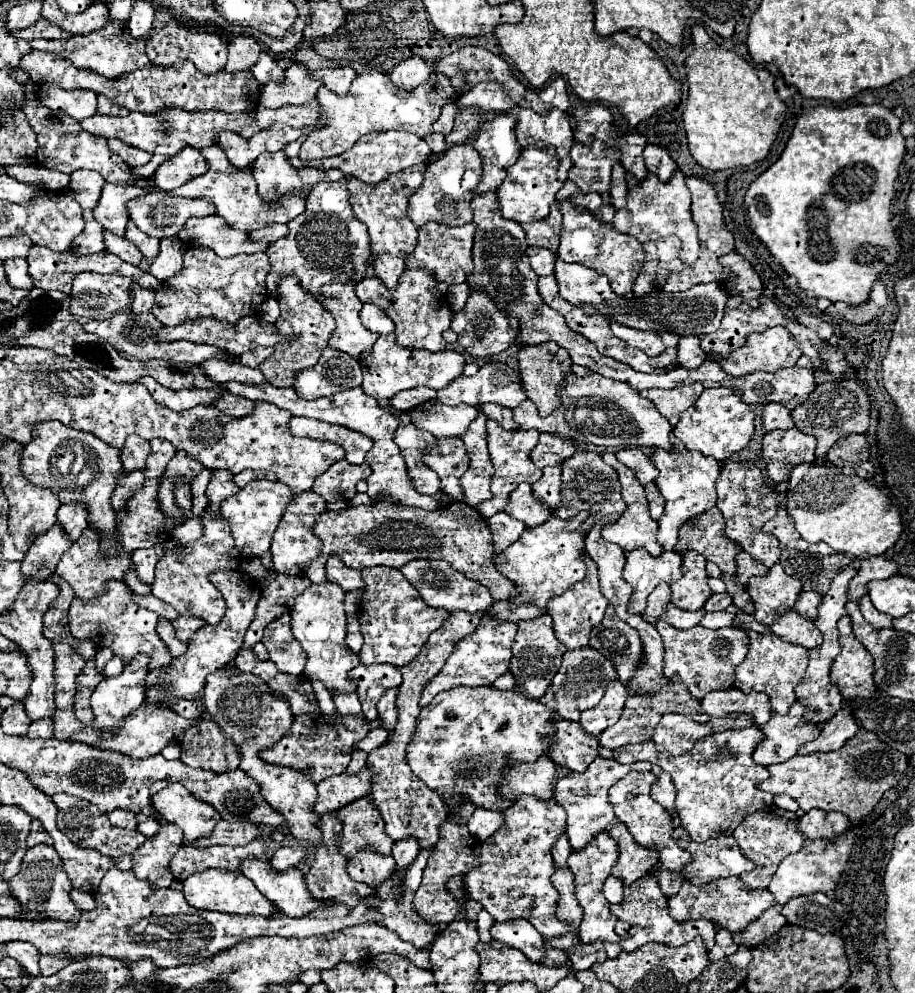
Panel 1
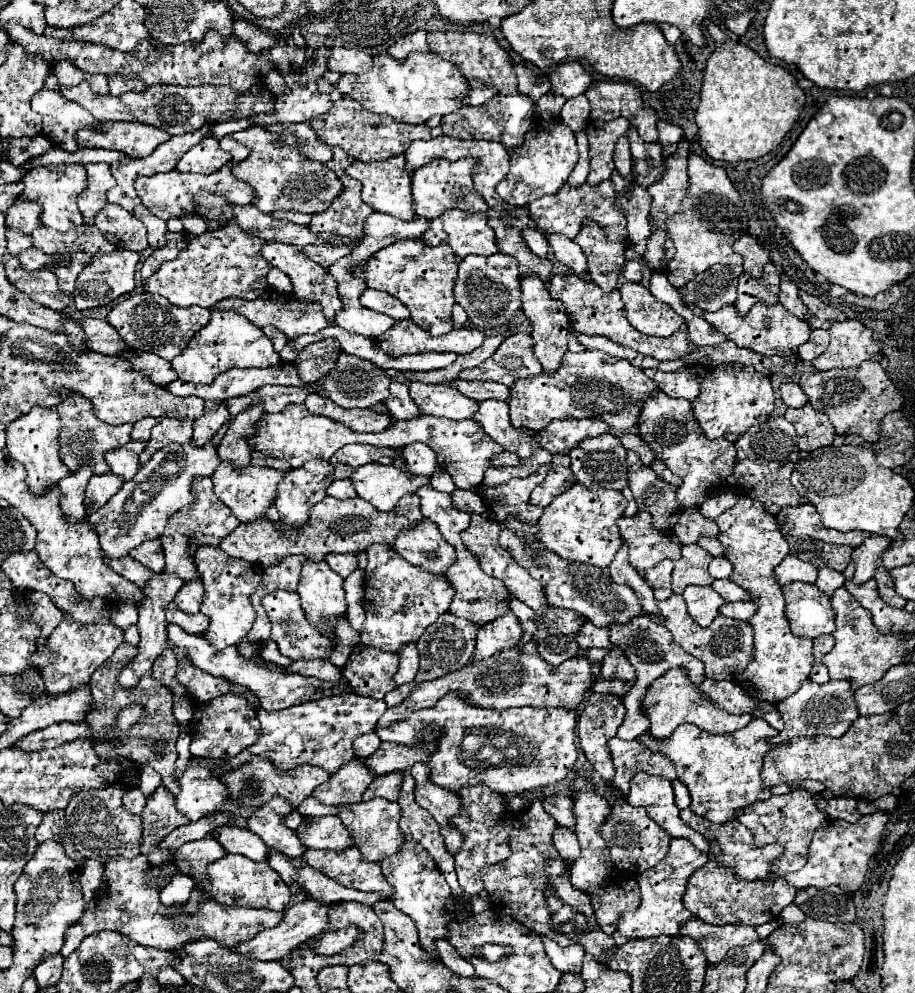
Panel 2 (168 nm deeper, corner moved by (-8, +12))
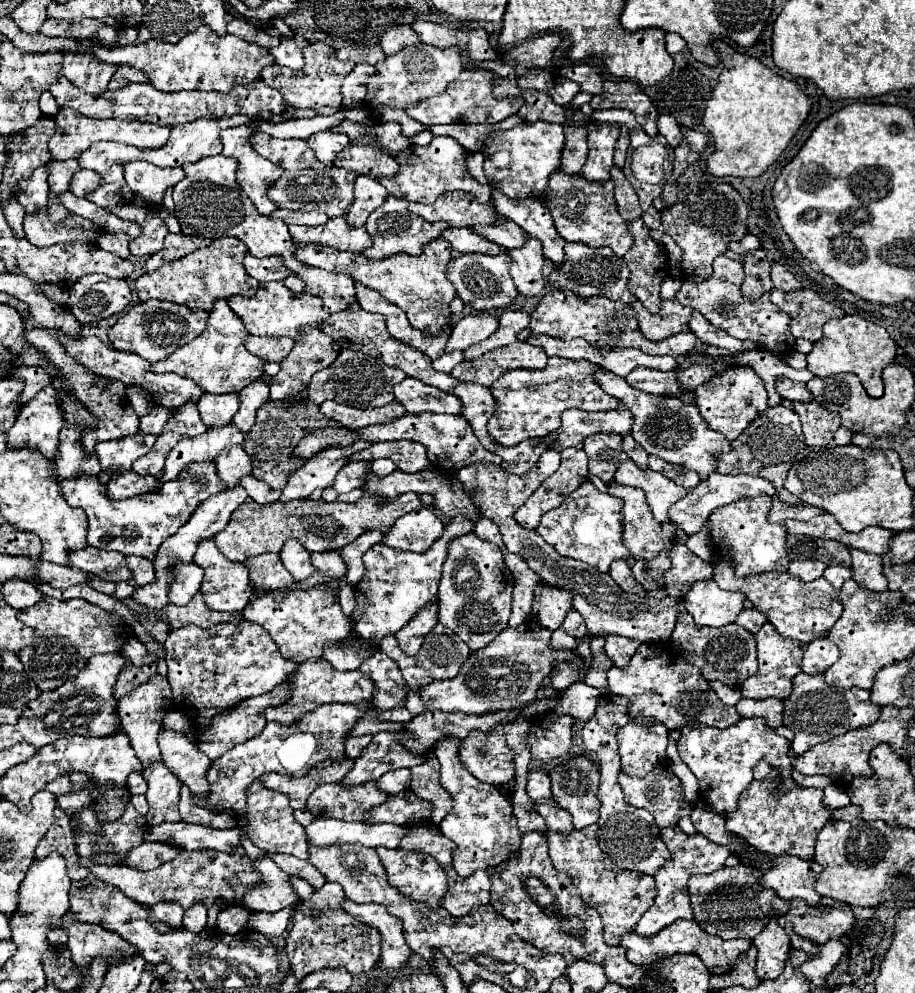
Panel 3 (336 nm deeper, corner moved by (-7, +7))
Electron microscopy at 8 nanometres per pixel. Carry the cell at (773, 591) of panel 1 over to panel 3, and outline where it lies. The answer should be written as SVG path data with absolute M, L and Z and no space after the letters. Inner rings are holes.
M793 561L789 565L789 573L803 579L803 581L813 581L817 577L823 575L823 571L827 569L827 565L823 561Z

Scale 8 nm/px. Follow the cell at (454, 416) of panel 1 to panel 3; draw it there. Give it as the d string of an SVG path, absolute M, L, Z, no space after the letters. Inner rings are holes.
M407 377L401 383L397 383L397 387L393 387L393 393L395 393L395 399L403 403L407 413L413 413L413 415L419 415L425 411L451 413L451 415L461 413L461 401L455 395L437 391L437 387L429 387L413 377Z

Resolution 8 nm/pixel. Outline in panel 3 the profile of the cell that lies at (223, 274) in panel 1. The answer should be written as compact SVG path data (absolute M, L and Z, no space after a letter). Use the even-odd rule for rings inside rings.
M221 237L215 239L209 247L197 249L183 259L177 259L173 263L167 263L159 267L157 271L143 273L135 281L135 289L139 295L139 301L149 301L149 299L159 299L159 301L173 301L179 305L187 305L191 309L205 309L211 311L213 303L217 299L227 299L229 295L245 295L251 297L259 281L253 279L245 267L243 267L243 257L247 253L245 243L235 237Z

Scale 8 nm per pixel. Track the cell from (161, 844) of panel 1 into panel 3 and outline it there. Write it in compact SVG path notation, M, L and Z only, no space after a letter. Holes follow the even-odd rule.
M153 763L153 767L145 767L141 773L147 781L147 825L157 825L163 821L179 821L179 791L181 781L173 775L165 763Z

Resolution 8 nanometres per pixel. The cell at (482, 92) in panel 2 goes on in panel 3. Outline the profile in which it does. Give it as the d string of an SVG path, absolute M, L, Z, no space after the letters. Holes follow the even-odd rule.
M465 69L441 95L433 95L417 103L415 107L405 109L407 115L423 125L439 125L439 123L485 123L493 125L509 115L515 115L521 109L521 97L505 97L497 99L493 95L493 85L497 83L497 75L491 71L469 71Z

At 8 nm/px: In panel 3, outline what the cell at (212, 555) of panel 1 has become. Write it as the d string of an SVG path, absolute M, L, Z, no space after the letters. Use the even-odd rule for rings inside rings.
M53 461L49 471L53 471L53 477L57 479L57 483L61 483L61 493L65 501L71 507L81 507L85 511L89 523L87 533L89 545L107 551L119 551L123 555L141 555L151 561L157 555L161 543L171 535L175 535L177 529L189 521L193 511L207 497L225 489L221 487L221 479L217 479L215 463L189 463L189 467L181 471L181 475L177 475L175 481L165 481L157 493L147 493L123 501L109 499L105 495L105 487L91 475L81 473L75 475L73 479L61 479L57 475L57 467Z

